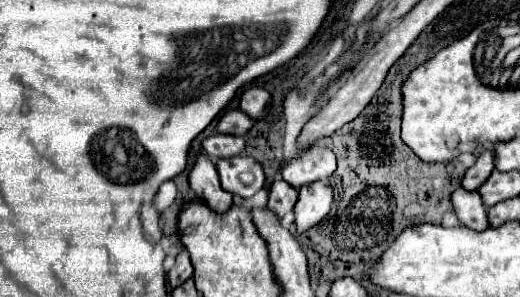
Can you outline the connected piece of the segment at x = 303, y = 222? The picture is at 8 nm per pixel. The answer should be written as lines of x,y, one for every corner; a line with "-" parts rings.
312,182
300,188
300,198
294,206
298,234
320,224
332,210
334,192
324,182

